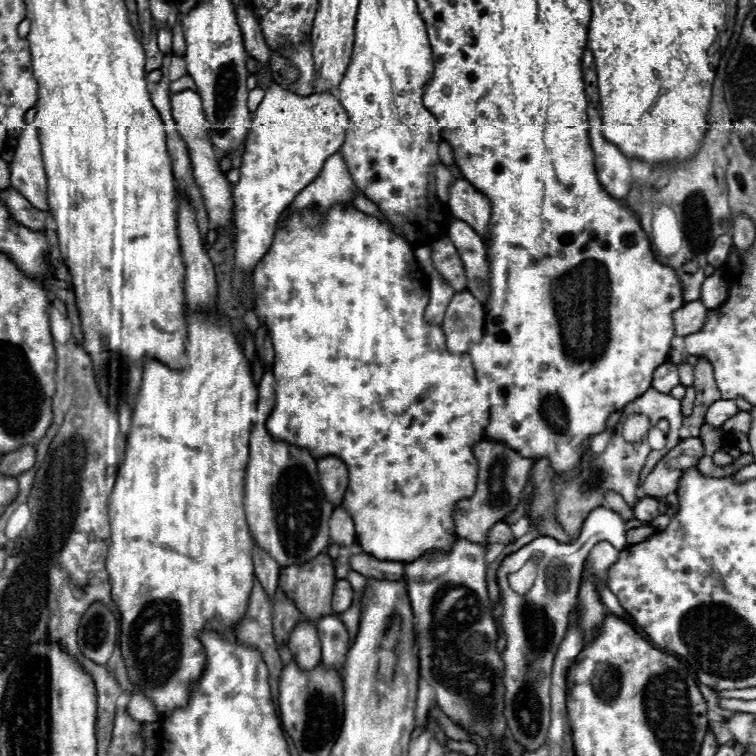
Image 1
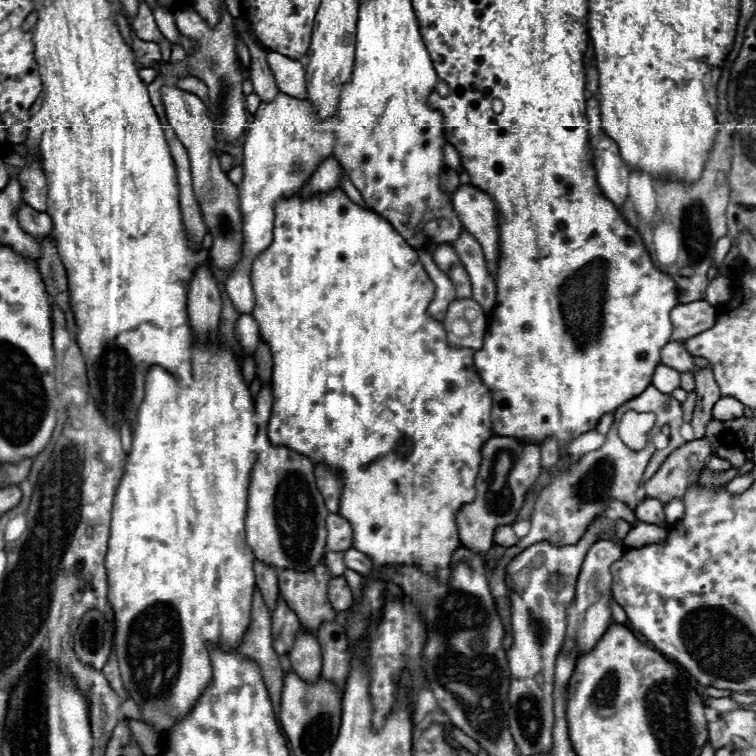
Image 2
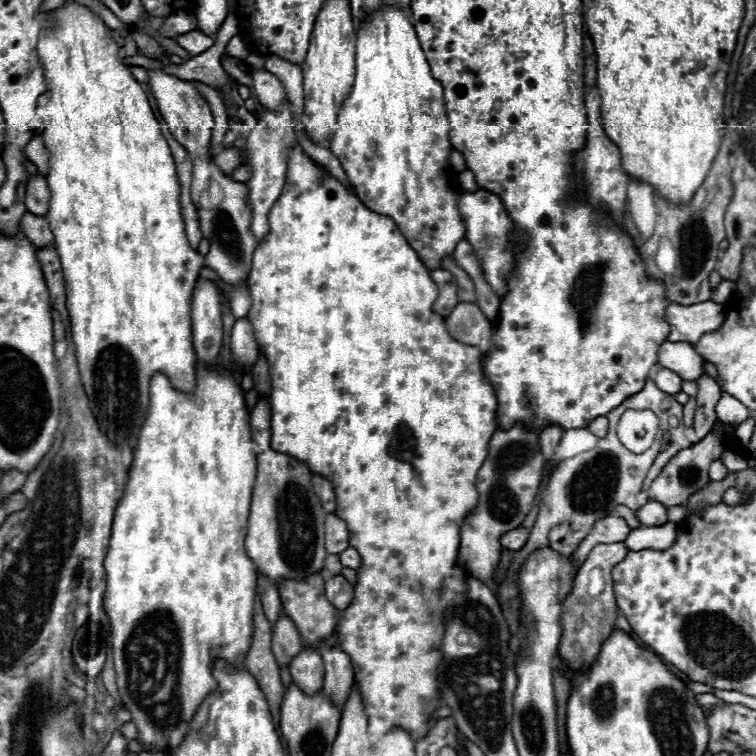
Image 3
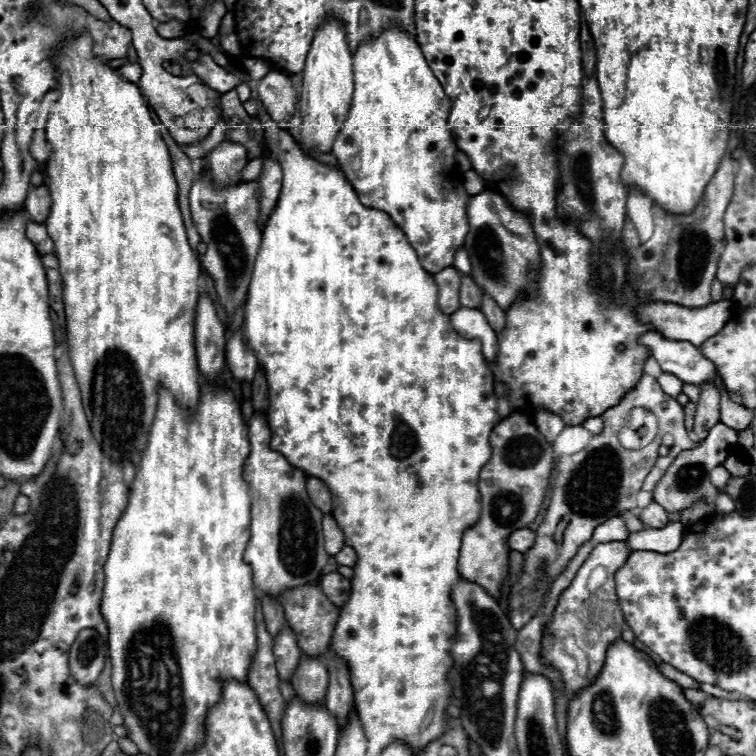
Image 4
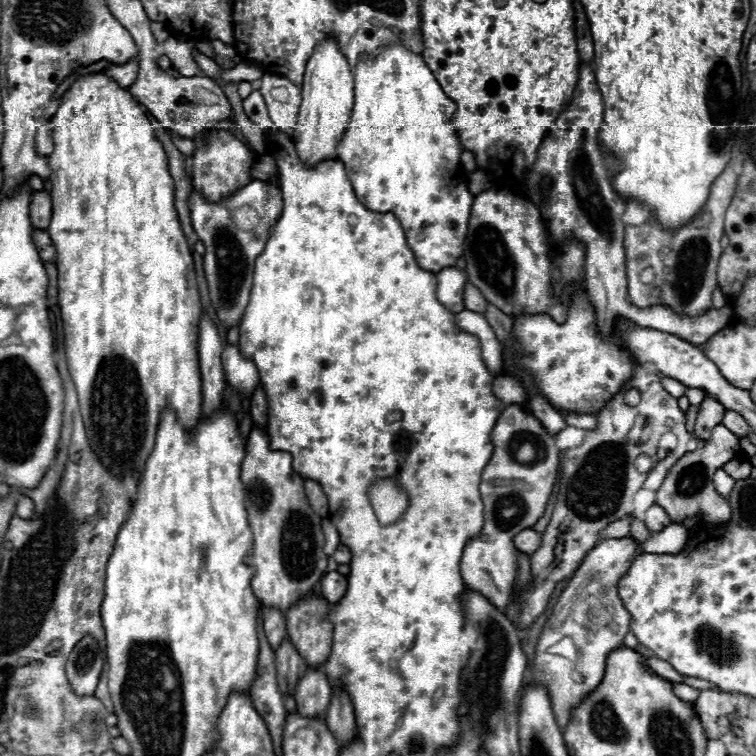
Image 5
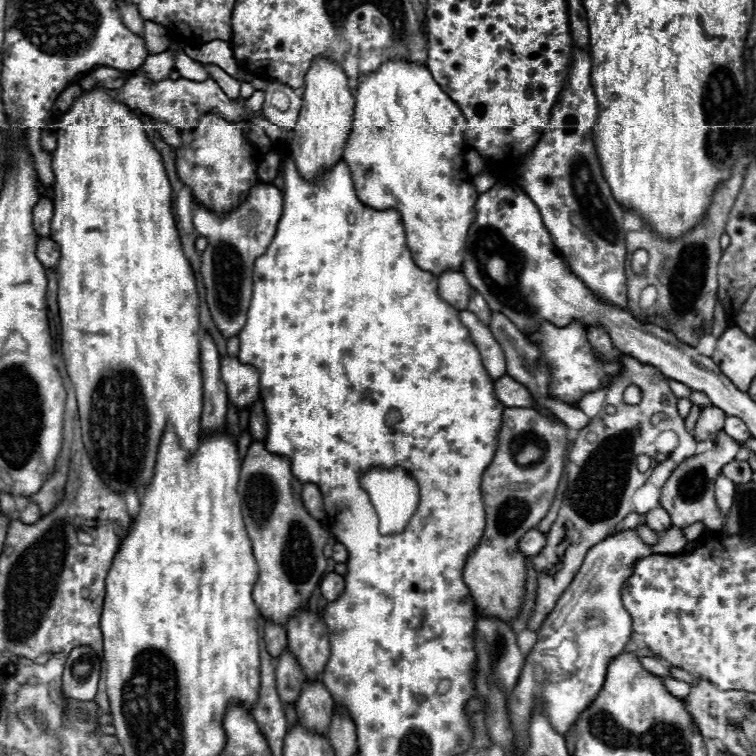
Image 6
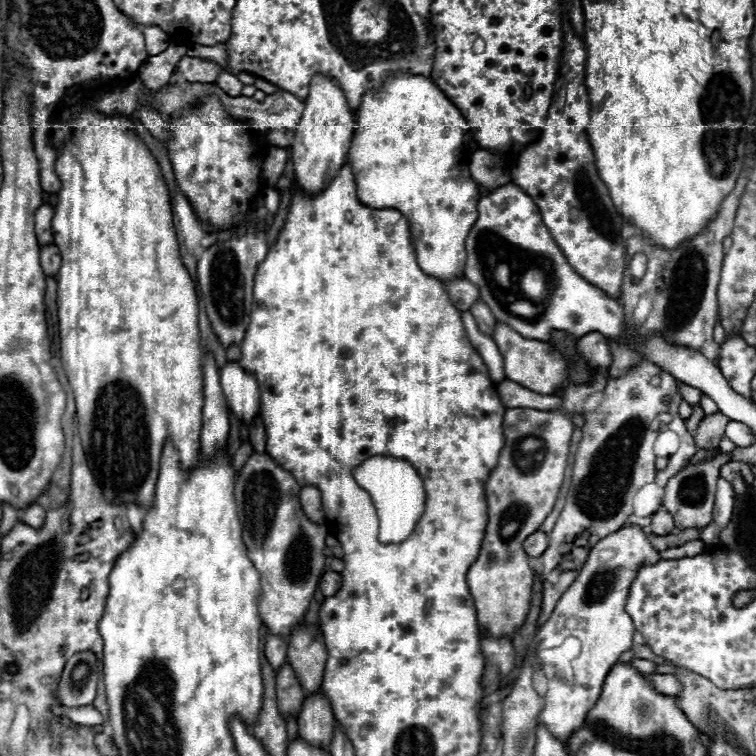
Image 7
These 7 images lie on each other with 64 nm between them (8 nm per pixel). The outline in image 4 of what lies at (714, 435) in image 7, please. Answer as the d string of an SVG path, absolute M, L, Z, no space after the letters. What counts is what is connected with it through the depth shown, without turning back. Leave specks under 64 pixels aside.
M700 386L694 432L698 434L698 438L706 438L708 430L718 422L720 422L720 392L712 386Z

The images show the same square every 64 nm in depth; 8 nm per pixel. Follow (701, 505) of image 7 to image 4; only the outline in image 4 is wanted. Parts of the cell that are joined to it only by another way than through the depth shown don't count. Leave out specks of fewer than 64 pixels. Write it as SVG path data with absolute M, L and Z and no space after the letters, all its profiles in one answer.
M716 424L710 434L706 436L706 440L702 440L696 448L692 450L684 450L666 470L664 478L656 484L654 488L654 500L664 506L670 514L682 512L686 508L690 508L694 502L704 500L712 506L712 514L730 514L734 512L734 500L728 494L718 492L718 488L714 488L710 484L710 470L724 464L724 460L730 456L730 446L738 440L736 430L724 426L724 424Z

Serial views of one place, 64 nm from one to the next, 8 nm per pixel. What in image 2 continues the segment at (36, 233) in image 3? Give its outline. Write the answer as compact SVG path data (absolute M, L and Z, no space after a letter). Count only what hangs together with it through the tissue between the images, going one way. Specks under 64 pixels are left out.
M22 204L20 212L18 212L18 222L20 222L20 228L34 236L36 240L46 240L50 234L52 234L52 220L46 212L36 212L32 210L30 206Z

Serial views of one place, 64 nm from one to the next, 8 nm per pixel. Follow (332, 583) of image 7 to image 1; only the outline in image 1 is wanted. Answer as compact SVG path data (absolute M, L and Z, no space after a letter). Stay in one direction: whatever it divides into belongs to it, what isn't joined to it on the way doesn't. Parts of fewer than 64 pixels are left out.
M338 580L334 584L334 596L332 596L332 608L334 612L344 612L352 604L352 588L348 580Z

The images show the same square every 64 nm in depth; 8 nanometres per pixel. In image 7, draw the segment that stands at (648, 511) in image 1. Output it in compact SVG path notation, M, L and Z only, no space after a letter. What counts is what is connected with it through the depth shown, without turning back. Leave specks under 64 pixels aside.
M658 510L656 514L652 514L652 524L648 528L652 534L656 534L656 536L668 536L668 534L674 532L674 528L676 528L674 520L672 520L672 516L668 512Z

